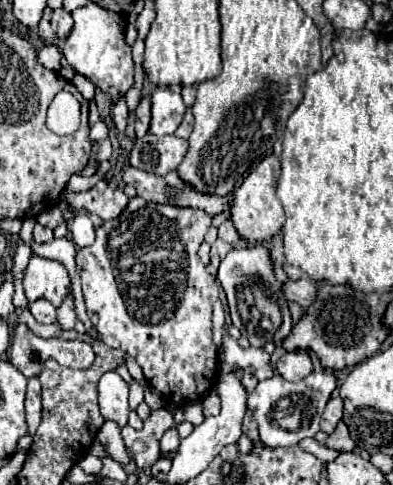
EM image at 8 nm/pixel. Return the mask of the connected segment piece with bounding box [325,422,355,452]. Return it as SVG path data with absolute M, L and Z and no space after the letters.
M339 422L339 424L337 424L335 432L329 436L329 440L327 440L325 446L333 448L333 450L341 450L341 452L351 452L351 450L355 448L355 442L351 440L345 422Z

